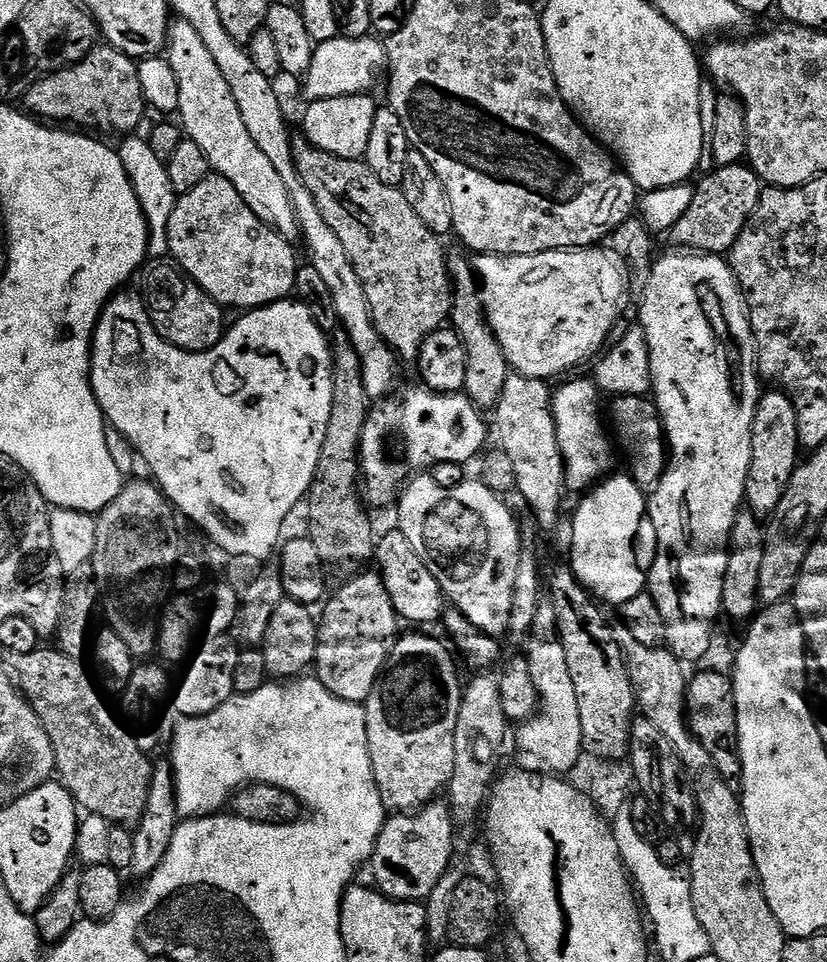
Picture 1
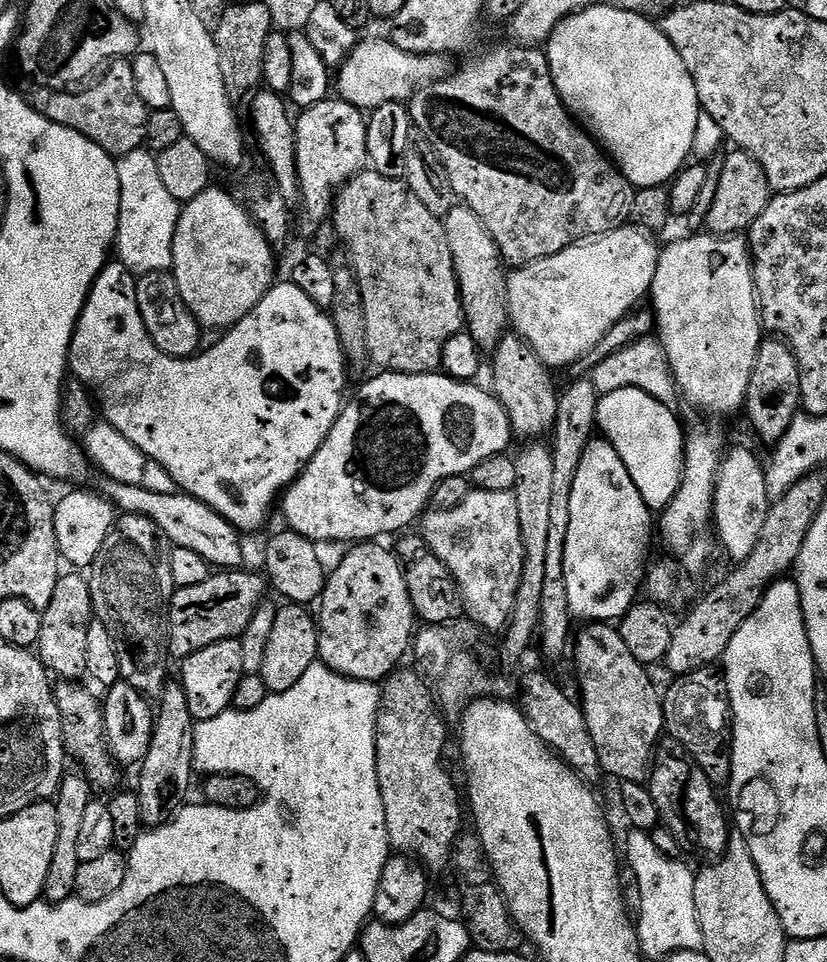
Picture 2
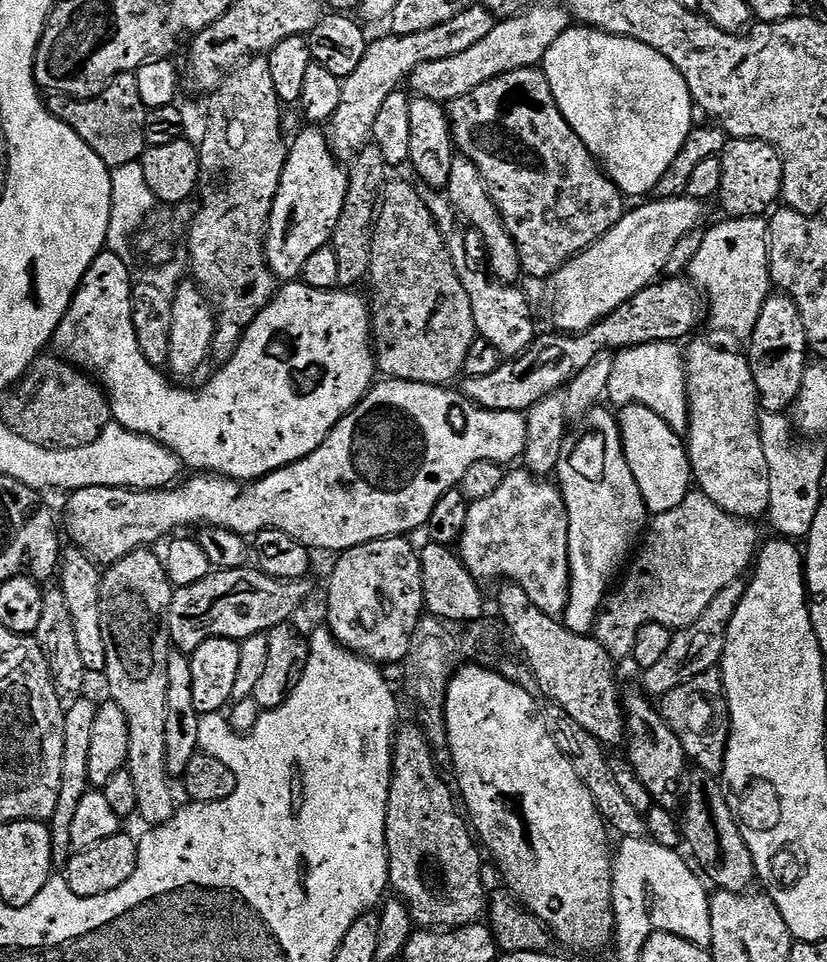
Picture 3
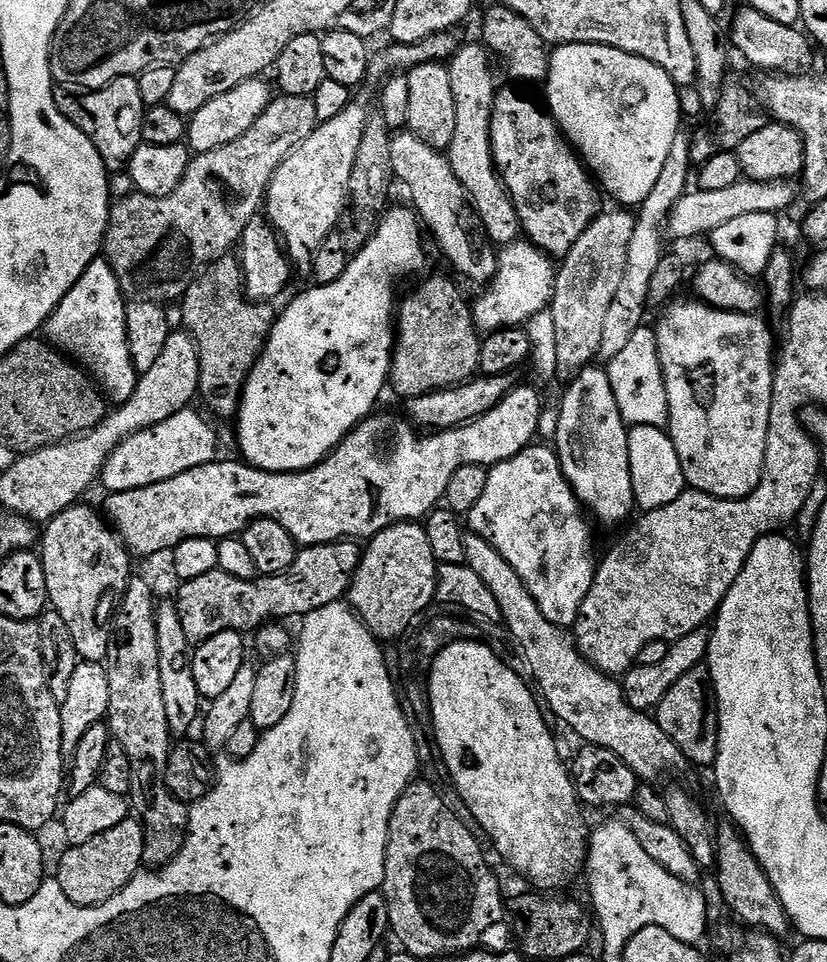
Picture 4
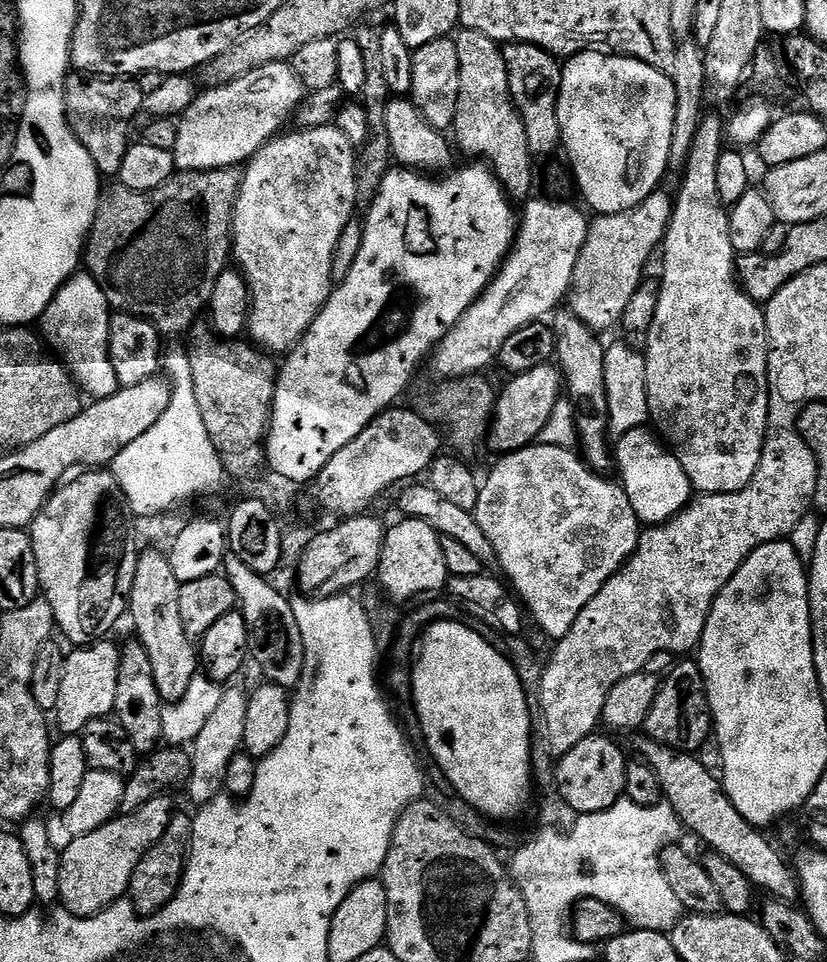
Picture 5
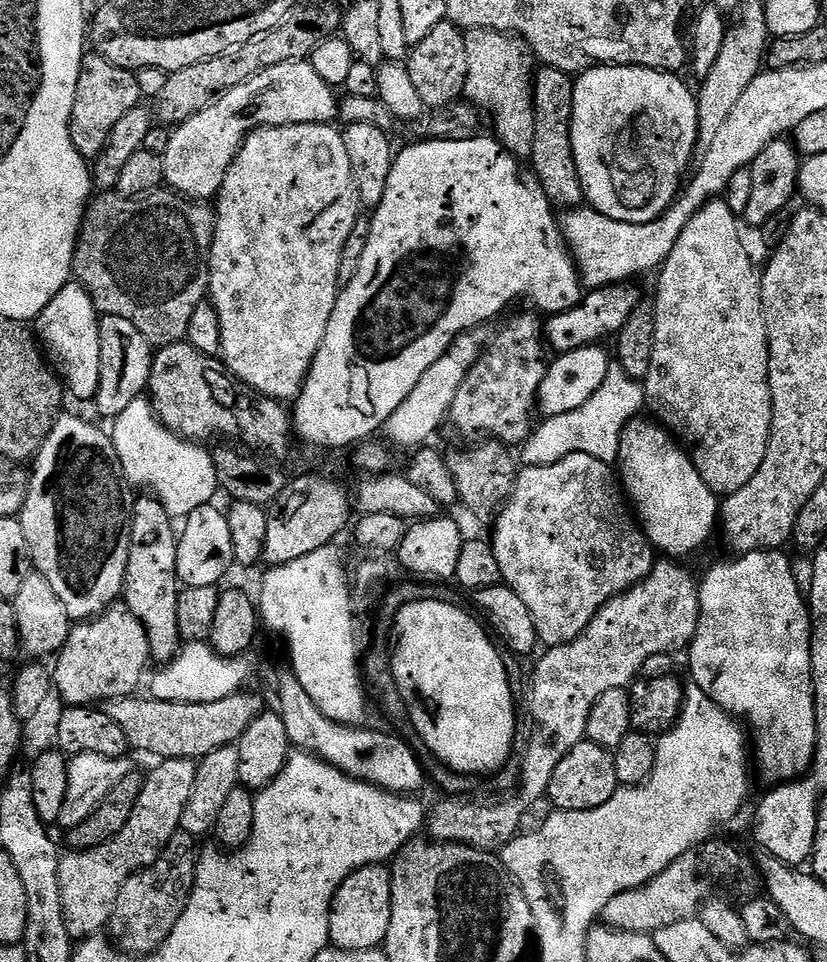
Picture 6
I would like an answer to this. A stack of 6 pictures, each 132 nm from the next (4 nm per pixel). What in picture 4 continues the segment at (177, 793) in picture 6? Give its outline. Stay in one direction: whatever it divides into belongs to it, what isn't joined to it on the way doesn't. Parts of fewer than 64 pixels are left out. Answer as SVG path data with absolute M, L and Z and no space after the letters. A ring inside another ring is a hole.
M129 818L118 822L111 830L90 838L90 842L65 847L56 868L55 883L62 886L62 894L83 908L93 908L102 902L110 902L114 894L135 878L144 864L144 826L139 819Z

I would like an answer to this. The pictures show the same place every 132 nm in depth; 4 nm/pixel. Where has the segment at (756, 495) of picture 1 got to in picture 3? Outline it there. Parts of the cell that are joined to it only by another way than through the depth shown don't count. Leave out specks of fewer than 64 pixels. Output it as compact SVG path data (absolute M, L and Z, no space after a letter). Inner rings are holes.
M773 291L762 306L762 314L758 314L758 323L752 335L747 337L746 355L752 365L756 395L760 397L760 407L766 412L787 413L793 407L802 390L802 378L810 363L810 345L808 331L802 323L794 298L785 292Z

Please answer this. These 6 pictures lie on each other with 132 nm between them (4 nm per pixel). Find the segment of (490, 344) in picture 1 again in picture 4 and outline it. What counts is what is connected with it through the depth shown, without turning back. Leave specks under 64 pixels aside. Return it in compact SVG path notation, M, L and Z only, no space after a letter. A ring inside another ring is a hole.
M461 43L452 56L448 69L450 70L450 90L454 90L454 139L447 150L450 166L454 166L454 175L466 190L470 202L480 219L485 237L493 245L503 246L521 239L522 229L518 210L512 201L512 195L504 184L496 162L492 157L492 138L490 122L494 102L498 98L496 80L492 77L493 57L483 43Z

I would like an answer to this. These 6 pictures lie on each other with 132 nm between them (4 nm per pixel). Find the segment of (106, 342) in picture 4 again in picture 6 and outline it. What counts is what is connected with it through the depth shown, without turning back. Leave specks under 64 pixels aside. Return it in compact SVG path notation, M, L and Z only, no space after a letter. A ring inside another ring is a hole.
M70 282L54 294L54 298L34 321L39 343L47 359L54 365L69 397L95 401L102 378L102 346L100 318L90 294L82 285Z

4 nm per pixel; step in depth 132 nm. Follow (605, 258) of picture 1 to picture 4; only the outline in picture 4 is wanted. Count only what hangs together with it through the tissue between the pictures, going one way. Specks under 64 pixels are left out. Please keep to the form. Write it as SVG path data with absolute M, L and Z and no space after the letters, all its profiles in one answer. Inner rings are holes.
M742 178L730 190L699 190L689 191L678 201L668 220L667 231L672 232L680 240L688 240L691 236L707 237L718 226L726 226L734 218L746 218L746 214L773 214L787 213L792 205L797 203L798 188L793 181L775 180L774 182L758 182Z

